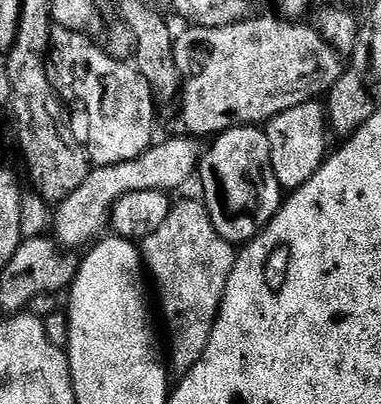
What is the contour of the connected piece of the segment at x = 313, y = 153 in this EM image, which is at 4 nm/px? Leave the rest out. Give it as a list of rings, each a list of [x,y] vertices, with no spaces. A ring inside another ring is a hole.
[[[320,100],[305,101],[302,105],[291,107],[267,122],[264,126],[265,134],[269,140],[268,162],[273,168],[275,179],[279,179],[282,190],[292,191],[303,187],[330,152],[330,130],[327,128],[327,109]]]

